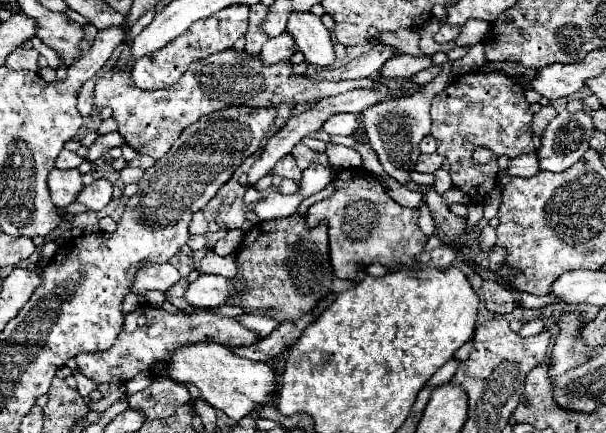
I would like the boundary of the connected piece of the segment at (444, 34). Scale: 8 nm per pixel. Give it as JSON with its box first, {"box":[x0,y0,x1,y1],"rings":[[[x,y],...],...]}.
{"box":[435,24,461,42],"rings":[[[441,24],[439,32],[435,34],[435,42],[449,42],[449,40],[455,40],[455,36],[459,36],[461,28],[451,28],[449,24]]]}

